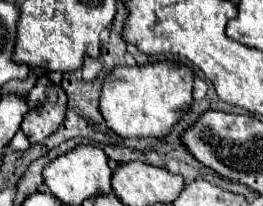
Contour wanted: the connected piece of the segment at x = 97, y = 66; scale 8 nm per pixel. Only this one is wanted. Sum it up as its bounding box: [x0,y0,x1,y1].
[82,60,102,82]

